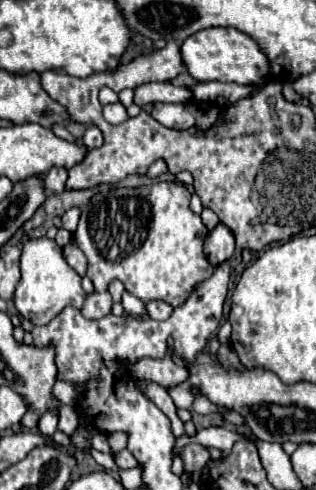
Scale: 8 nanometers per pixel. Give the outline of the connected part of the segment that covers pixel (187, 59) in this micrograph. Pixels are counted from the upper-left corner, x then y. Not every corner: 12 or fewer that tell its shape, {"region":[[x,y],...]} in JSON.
{"region":[[232,27],[186,37],[182,63],[196,81],[262,85],[268,59]]}

